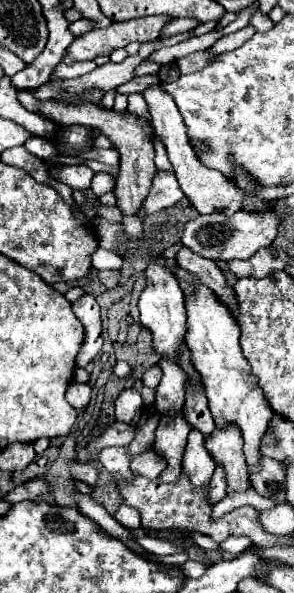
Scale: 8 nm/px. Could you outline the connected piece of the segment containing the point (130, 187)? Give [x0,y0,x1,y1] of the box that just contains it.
[18,89,156,251]

